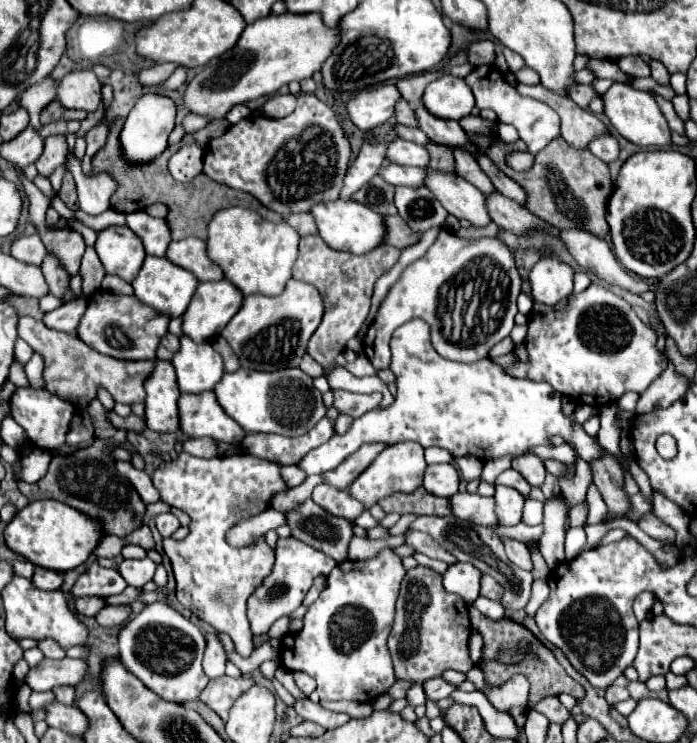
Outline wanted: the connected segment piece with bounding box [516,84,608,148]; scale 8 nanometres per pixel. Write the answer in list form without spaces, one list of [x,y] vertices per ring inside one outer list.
[[[518,84],[516,90],[522,94],[522,96],[530,96],[530,98],[536,98],[544,104],[548,104],[550,108],[556,110],[556,114],[560,116],[562,124],[560,124],[560,130],[562,130],[562,138],[574,146],[574,148],[586,148],[588,142],[602,134],[602,132],[608,132],[608,128],[600,122],[598,116],[594,116],[592,112],[588,110],[582,110],[578,104],[574,104],[572,100],[568,98],[562,98],[562,96],[554,96],[554,92],[542,88],[542,84],[536,84],[536,86],[526,86],[526,84]]]

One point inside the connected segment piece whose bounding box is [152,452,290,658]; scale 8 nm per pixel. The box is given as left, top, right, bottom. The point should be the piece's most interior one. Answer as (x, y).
(214, 580)

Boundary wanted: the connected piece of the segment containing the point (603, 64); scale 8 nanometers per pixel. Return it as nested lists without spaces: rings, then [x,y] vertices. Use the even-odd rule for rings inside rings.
[[[590,59],[586,68],[592,70],[597,78],[611,78],[615,82],[628,82],[631,78],[629,74],[620,70],[617,63],[604,59]]]

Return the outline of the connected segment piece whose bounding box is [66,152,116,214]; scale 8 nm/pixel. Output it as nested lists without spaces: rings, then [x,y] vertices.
[[[68,152],[66,168],[74,176],[74,182],[78,188],[80,210],[84,210],[88,214],[106,212],[110,208],[110,196],[116,190],[114,178],[107,173],[101,173],[98,176],[84,176],[82,164],[74,152]]]

